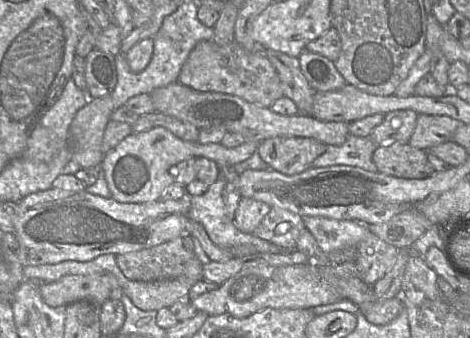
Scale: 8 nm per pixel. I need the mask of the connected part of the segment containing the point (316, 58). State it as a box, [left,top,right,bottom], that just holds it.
[298,50,346,91]

